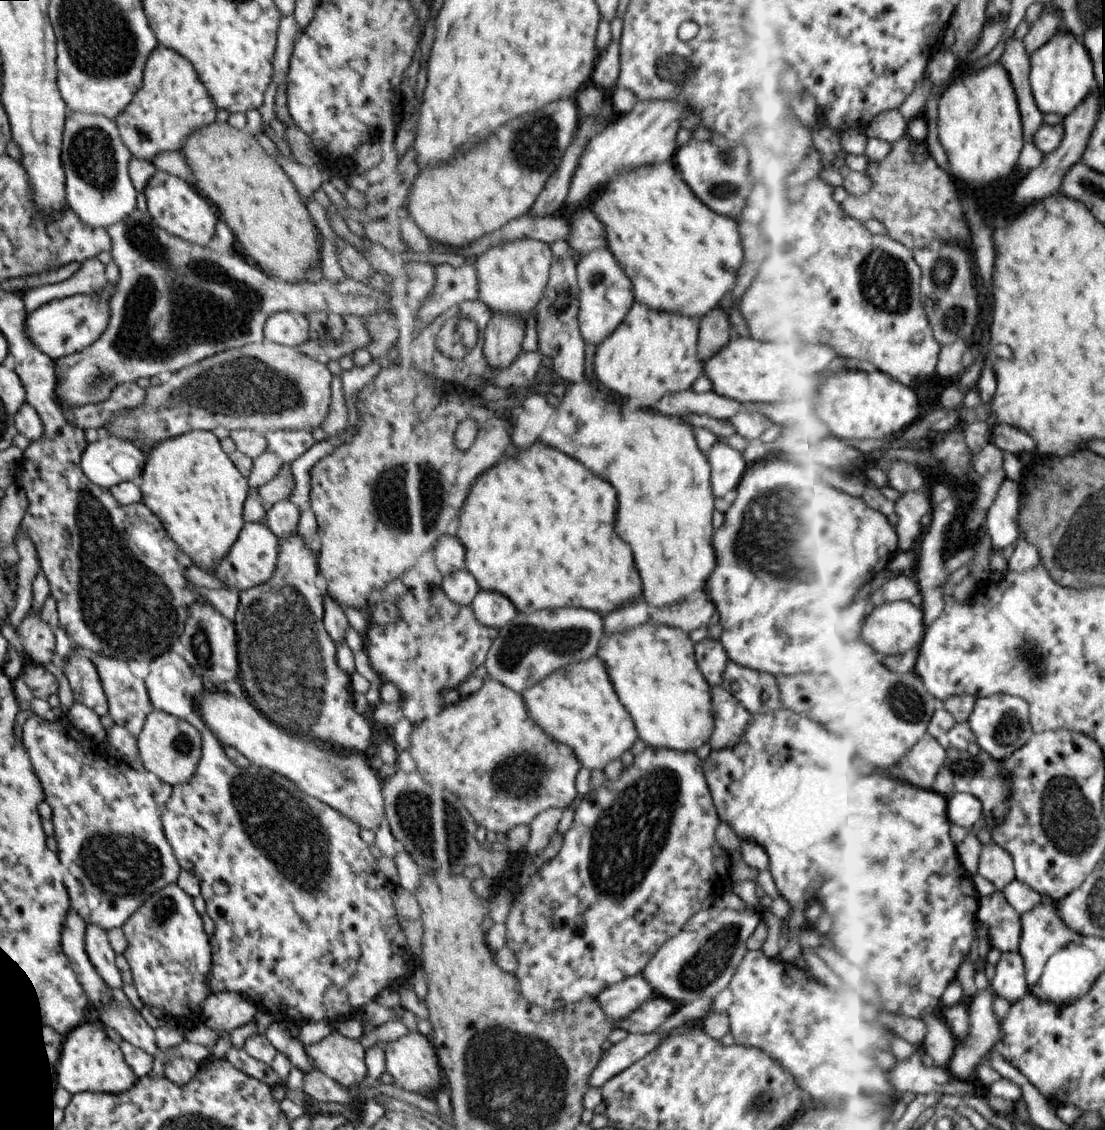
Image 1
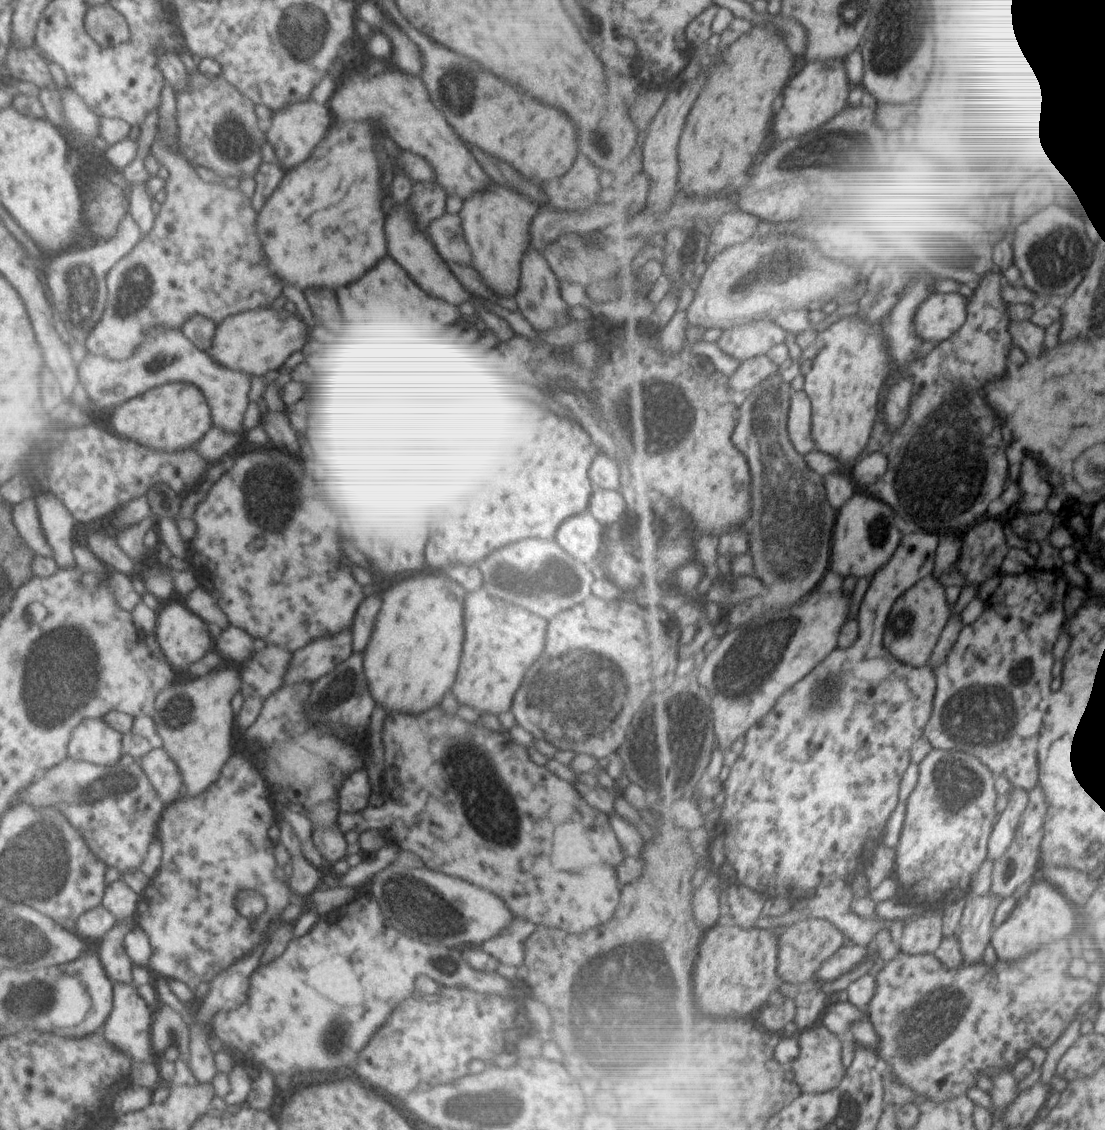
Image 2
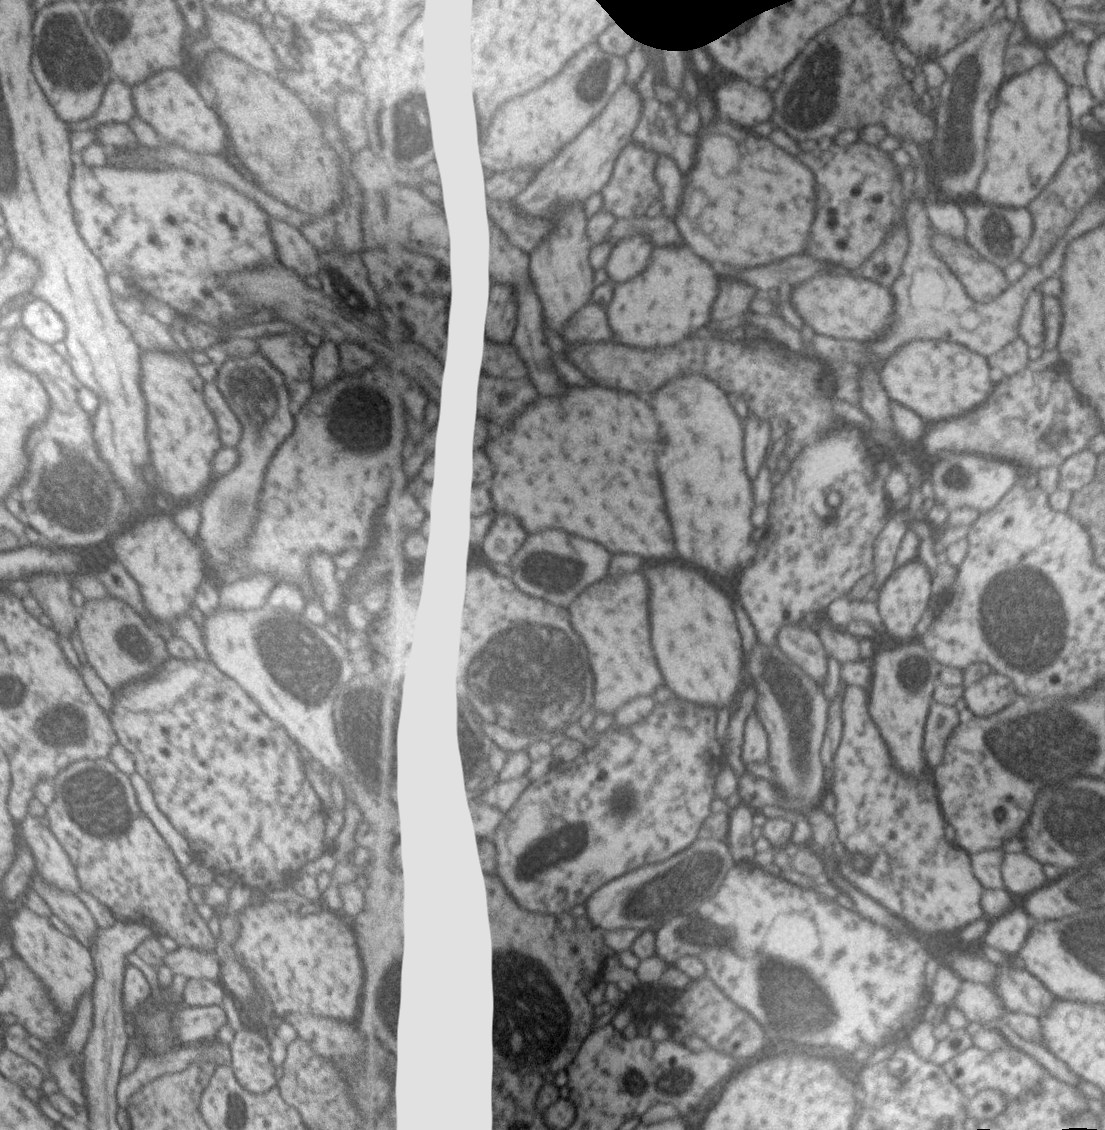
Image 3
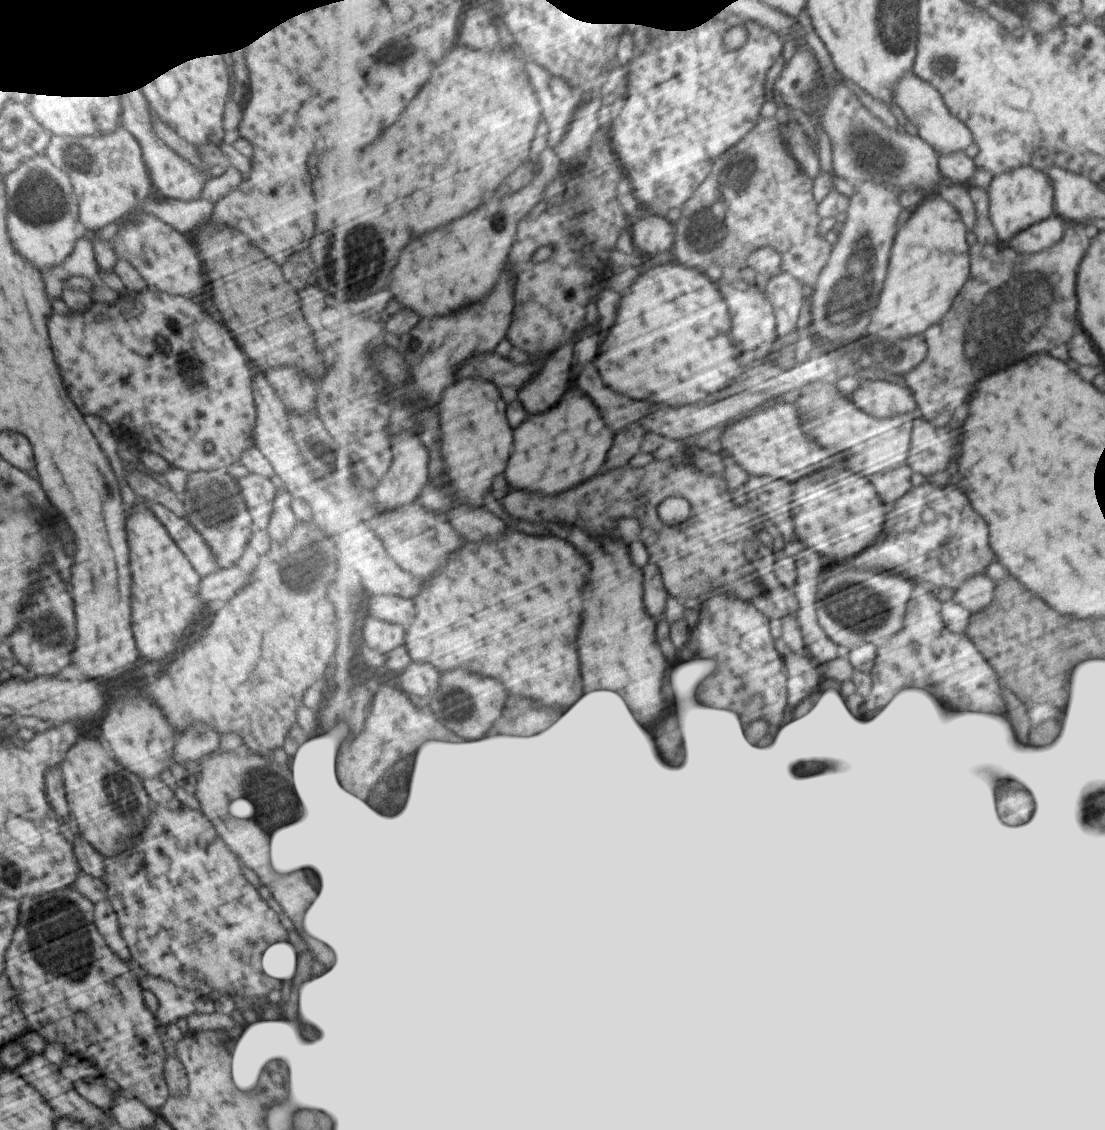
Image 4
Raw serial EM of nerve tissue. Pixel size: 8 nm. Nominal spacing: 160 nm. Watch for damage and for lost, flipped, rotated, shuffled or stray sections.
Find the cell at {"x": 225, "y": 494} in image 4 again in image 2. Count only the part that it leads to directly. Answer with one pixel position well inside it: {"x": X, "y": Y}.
{"x": 791, "y": 523}

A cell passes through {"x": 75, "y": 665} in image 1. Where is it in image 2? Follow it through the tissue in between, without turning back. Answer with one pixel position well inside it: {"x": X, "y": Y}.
{"x": 985, "y": 548}

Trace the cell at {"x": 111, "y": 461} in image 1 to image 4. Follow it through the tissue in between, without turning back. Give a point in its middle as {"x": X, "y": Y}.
{"x": 11, "y": 446}

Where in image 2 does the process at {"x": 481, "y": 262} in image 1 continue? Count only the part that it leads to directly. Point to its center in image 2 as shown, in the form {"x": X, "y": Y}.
{"x": 495, "y": 222}

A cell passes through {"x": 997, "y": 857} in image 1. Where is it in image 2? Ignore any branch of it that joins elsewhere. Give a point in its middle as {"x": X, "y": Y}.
{"x": 118, "y": 899}

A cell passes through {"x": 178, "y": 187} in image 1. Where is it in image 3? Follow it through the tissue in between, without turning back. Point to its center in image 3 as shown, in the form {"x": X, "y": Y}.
{"x": 182, "y": 119}

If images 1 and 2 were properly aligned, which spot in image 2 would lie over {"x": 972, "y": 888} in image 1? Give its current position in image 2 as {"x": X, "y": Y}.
{"x": 145, "y": 899}

